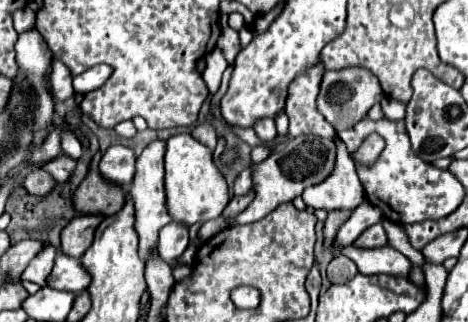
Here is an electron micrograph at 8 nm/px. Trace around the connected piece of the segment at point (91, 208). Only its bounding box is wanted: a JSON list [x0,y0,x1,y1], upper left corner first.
[73,151,127,216]

